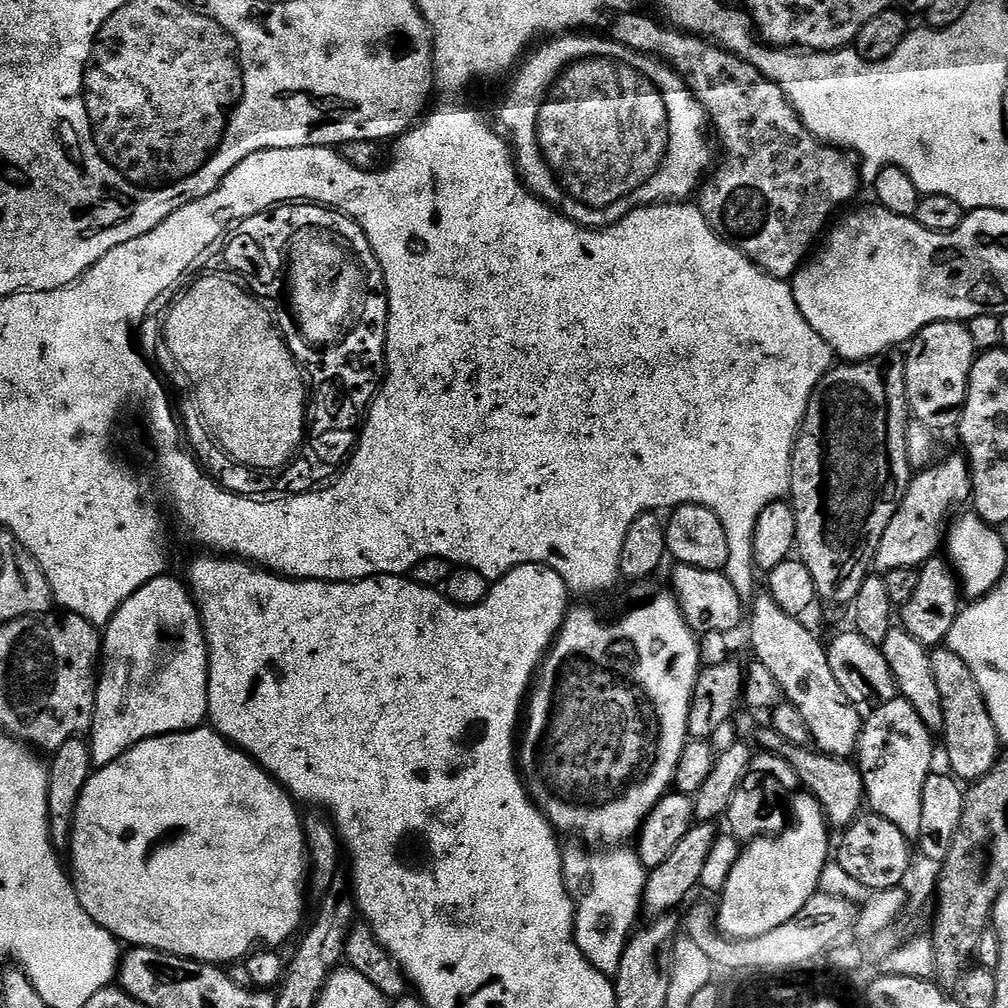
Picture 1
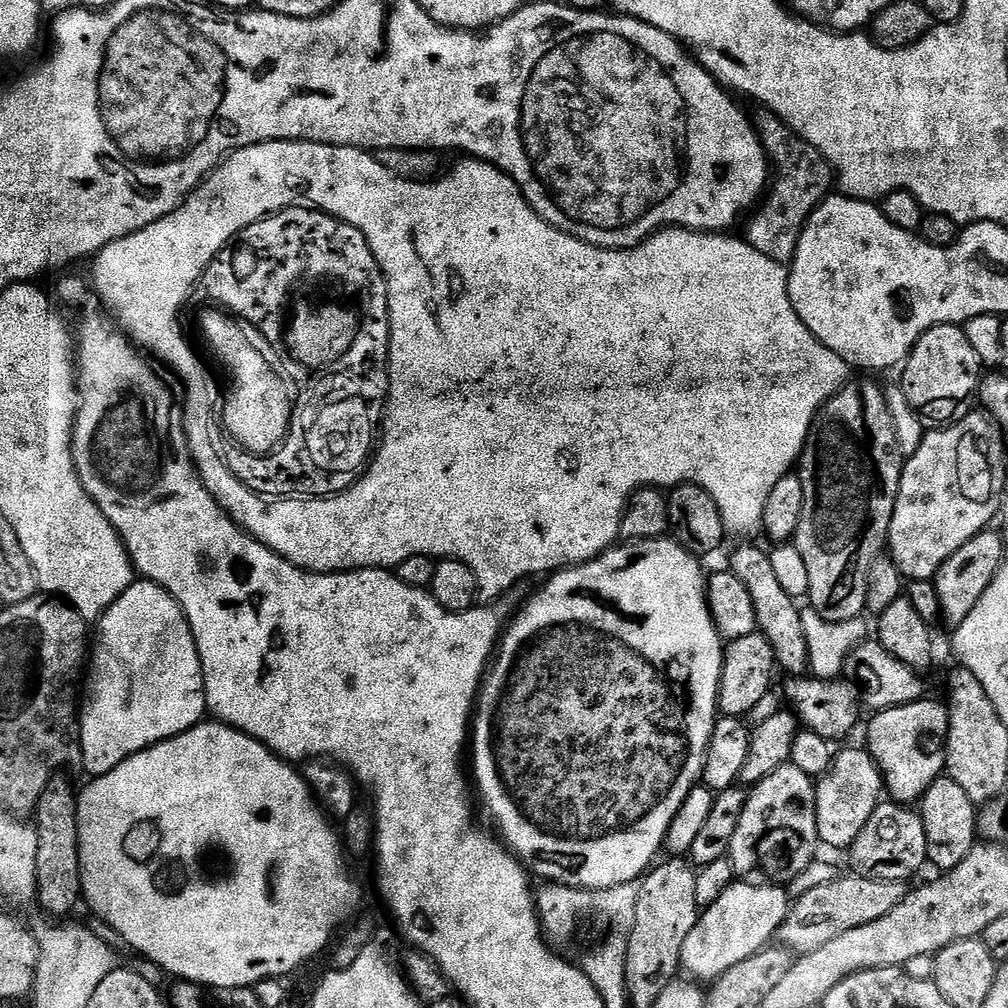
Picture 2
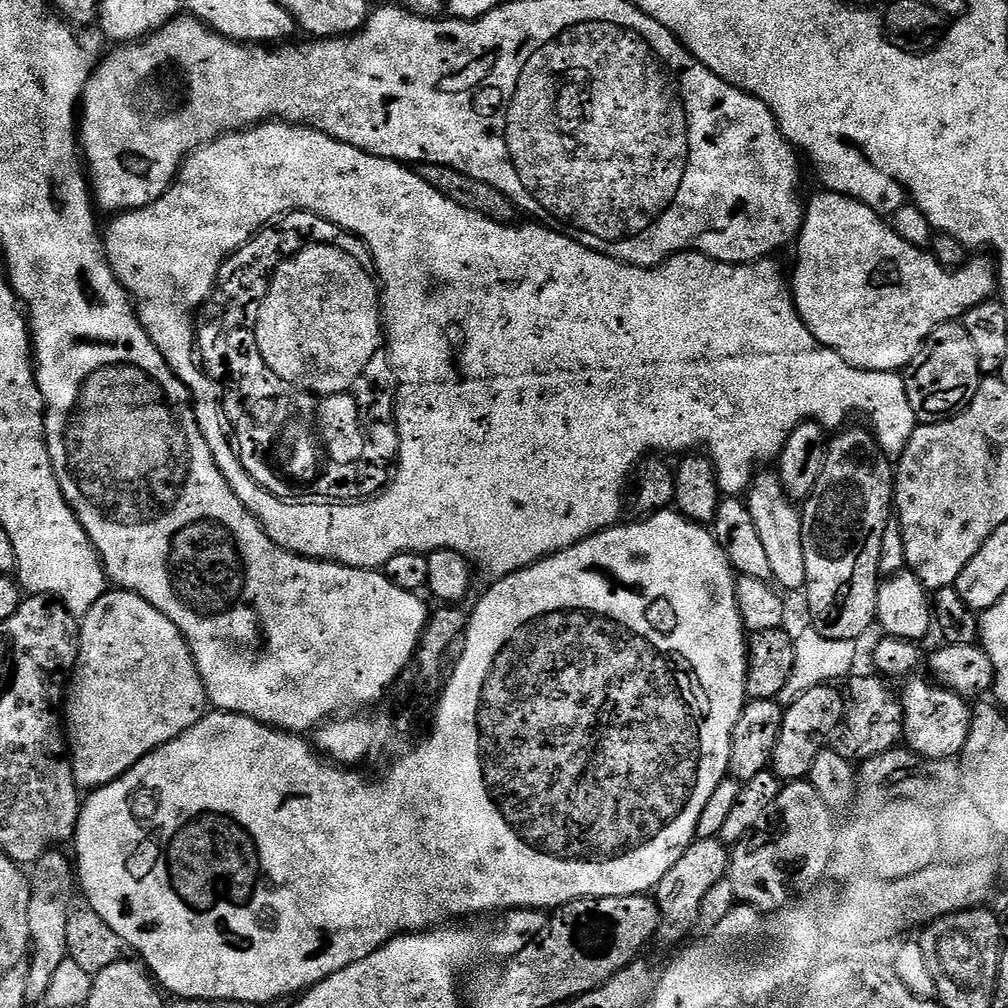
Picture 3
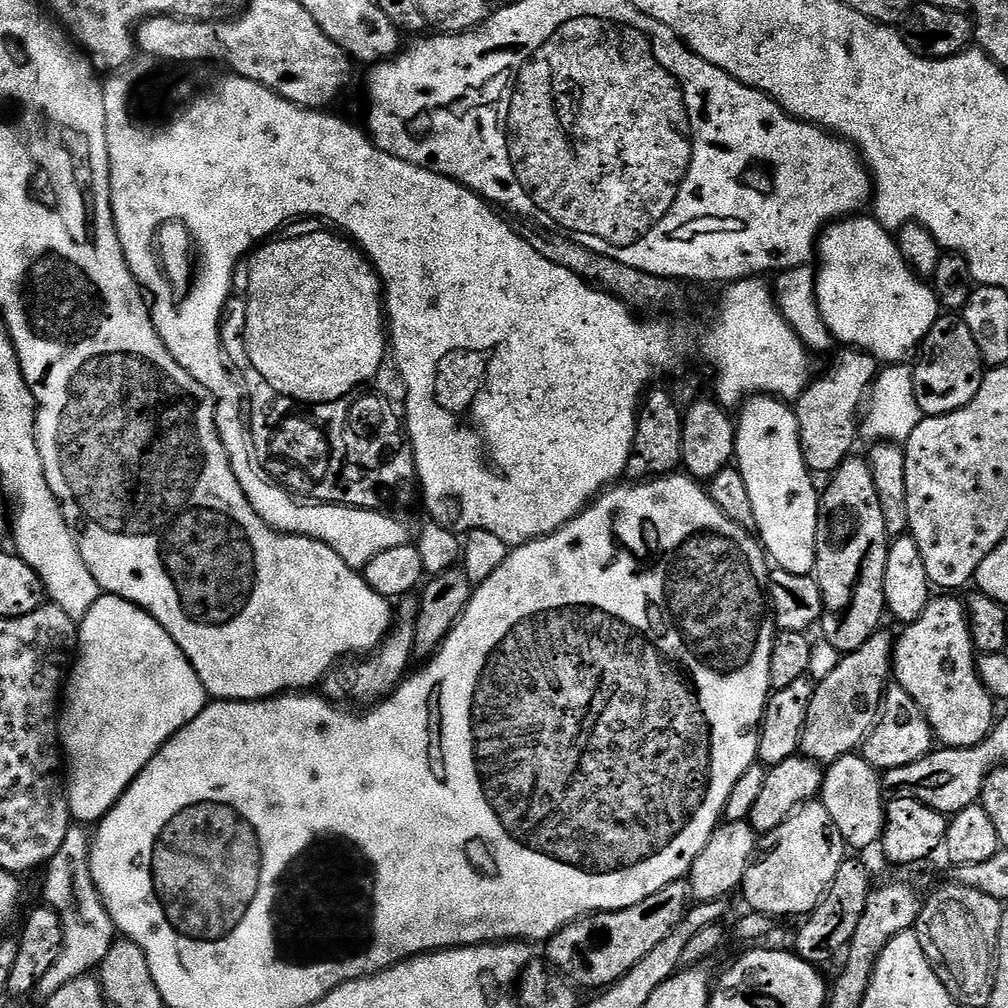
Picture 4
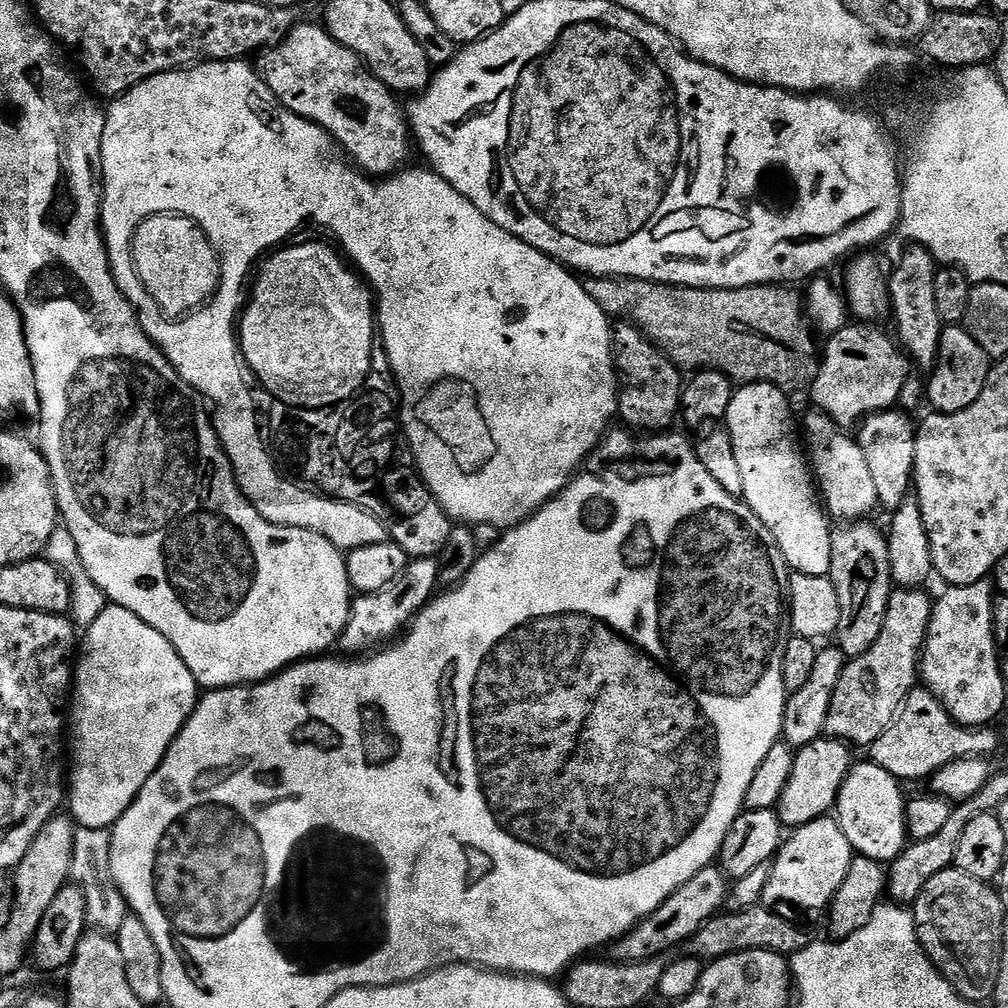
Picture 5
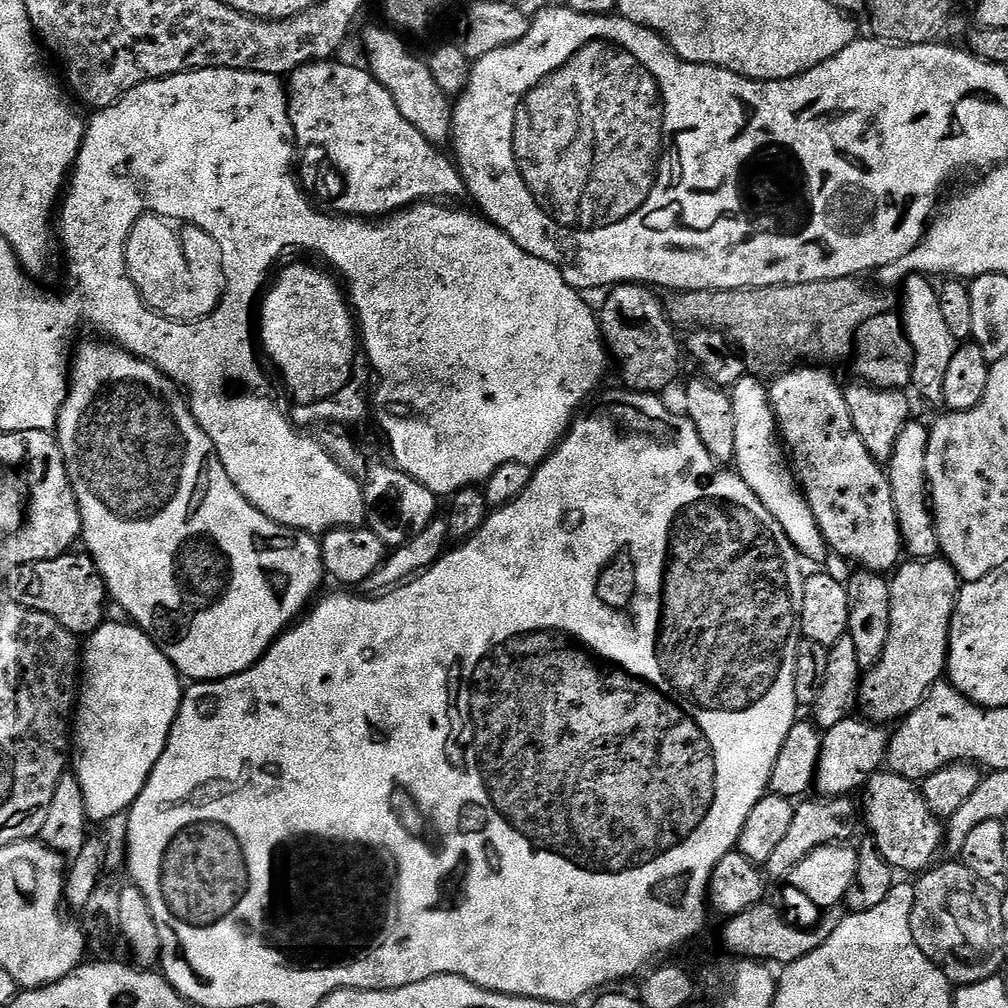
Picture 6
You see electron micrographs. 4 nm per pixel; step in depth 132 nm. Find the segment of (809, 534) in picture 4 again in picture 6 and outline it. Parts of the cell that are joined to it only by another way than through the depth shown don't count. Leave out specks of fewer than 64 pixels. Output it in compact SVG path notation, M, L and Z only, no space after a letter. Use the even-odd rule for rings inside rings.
M746 374L731 388L730 395L734 402L734 422L738 426L734 442L735 471L740 473L746 486L754 490L762 506L766 506L766 510L774 514L778 526L782 526L786 538L790 538L790 542L799 550L805 561L820 560L824 555L829 555L830 549L824 542L822 530L789 467L790 460L776 427L776 415L765 381L755 374Z

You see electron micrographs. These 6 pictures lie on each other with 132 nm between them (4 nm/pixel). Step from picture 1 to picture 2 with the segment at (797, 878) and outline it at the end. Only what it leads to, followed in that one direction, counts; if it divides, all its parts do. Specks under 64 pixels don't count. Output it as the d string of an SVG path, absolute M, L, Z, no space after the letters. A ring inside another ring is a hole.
M733 882L731 886L714 902L714 906L703 909L700 917L696 920L694 930L686 934L686 942L682 942L682 958L680 959L681 969L689 972L691 979L696 982L715 982L722 974L726 974L738 962L744 962L756 952L762 951L769 943L768 940L777 935L785 918L788 916L790 907L790 896L782 887L775 888L772 884L740 884Z

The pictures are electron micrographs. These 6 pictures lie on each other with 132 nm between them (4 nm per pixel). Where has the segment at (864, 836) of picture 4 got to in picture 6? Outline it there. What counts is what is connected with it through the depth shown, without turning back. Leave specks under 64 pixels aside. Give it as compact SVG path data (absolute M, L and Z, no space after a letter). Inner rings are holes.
M881 770L868 781L863 796L862 820L868 823L871 839L882 858L894 870L923 873L937 859L936 851L939 853L942 848L942 820L926 806L923 791L913 781Z

